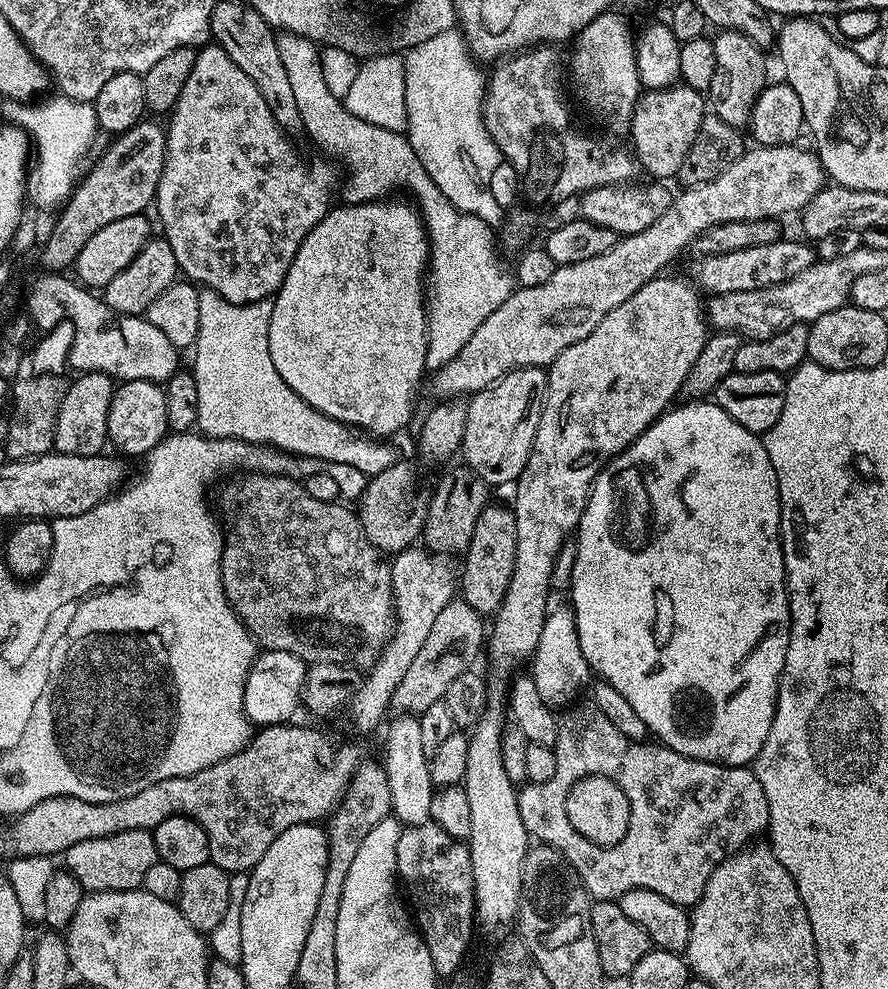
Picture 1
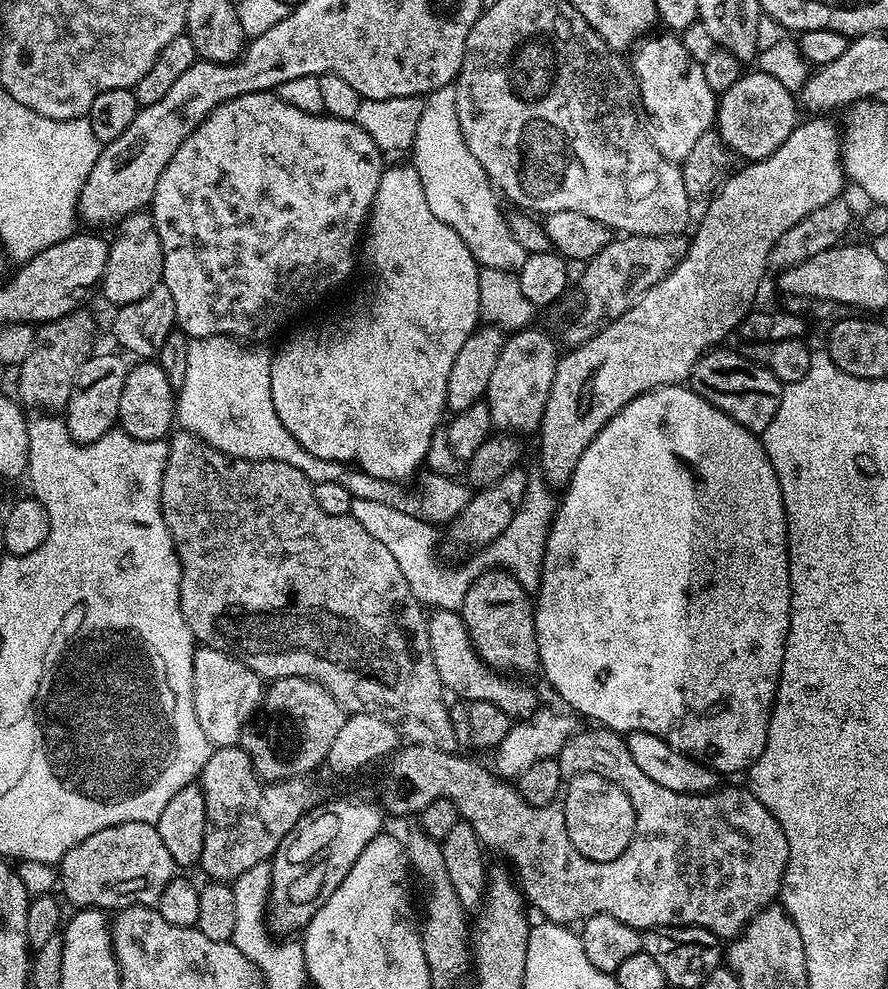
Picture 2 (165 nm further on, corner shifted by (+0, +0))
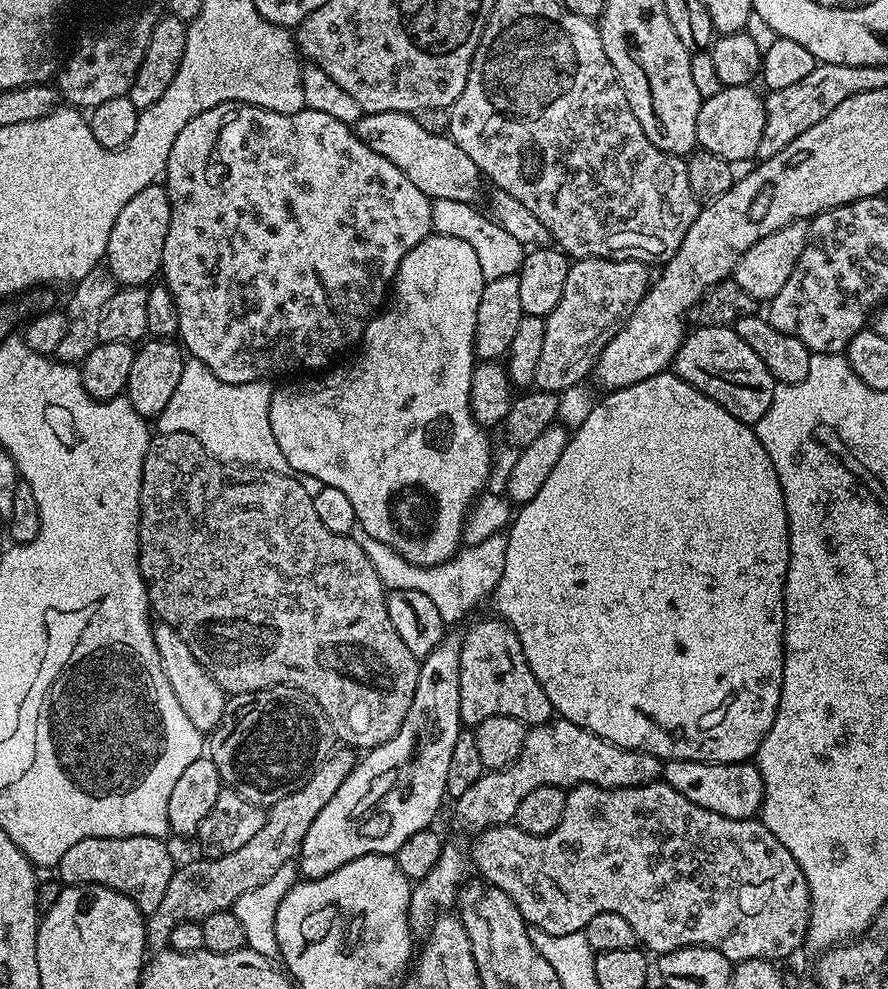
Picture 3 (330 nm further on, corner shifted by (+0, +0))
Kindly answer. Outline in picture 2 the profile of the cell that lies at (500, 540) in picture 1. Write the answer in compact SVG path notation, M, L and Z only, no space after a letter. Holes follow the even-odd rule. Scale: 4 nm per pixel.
M489 570L483 572L466 590L466 598L459 608L460 619L472 639L472 647L484 659L489 668L505 674L524 674L520 672L537 671L540 668L538 642L534 630L534 600L522 585L509 572L503 570Z

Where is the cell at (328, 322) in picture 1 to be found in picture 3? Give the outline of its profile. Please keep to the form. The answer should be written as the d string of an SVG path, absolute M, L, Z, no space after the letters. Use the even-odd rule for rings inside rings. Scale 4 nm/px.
M428 236L402 258L390 289L388 312L386 308L372 317L364 331L364 339L358 345L358 351L351 357L353 360L349 364L341 363L327 369L323 374L317 375L320 376L317 380L300 380L297 384L273 387L270 398L270 430L274 430L274 442L278 442L278 450L282 450L286 462L290 462L293 473L304 478L318 478L318 482L322 482L324 486L342 490L342 494L346 494L354 506L356 524L364 536L390 546L402 558L424 568L445 564L456 555L462 544L464 520L469 509L485 491L489 477L494 472L494 448L488 445L489 433L476 423L470 410L470 380L478 363L474 350L474 330L478 322L478 302L482 298L485 283L482 266L478 266L478 254L474 254L470 242L462 242L462 238L453 236Z

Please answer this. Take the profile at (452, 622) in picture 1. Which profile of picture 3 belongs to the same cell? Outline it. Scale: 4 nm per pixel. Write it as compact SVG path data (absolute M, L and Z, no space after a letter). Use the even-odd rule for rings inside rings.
M337 747L328 755L326 762L322 762L322 766L318 766L318 770L310 774L308 781L294 790L294 794L271 804L264 817L262 830L258 830L258 834L254 834L254 838L250 838L250 842L245 842L239 850L234 850L234 854L222 854L222 858L213 860L199 858L200 860L192 860L181 868L179 865L172 873L170 886L166 886L166 894L162 897L158 910L147 913L149 945L156 950L163 949L174 926L187 920L199 922L218 910L231 909L242 894L270 882L270 878L286 862L295 861L306 838L306 830L310 830L314 818L322 814L322 806L326 806L326 802L330 802L330 798L338 794L338 786L346 782L357 759L357 753L351 747Z

